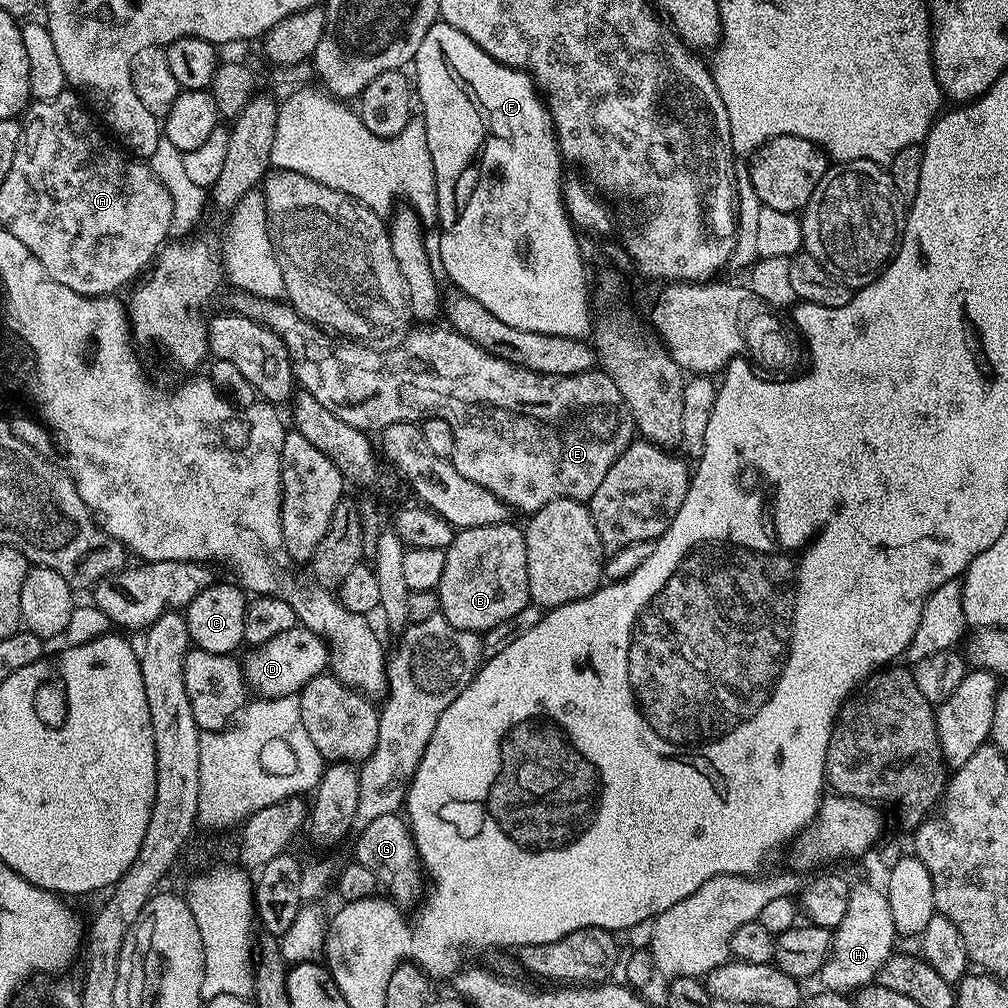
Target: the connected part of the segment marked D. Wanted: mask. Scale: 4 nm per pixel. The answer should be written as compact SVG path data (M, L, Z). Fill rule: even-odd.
M303 626L286 630L284 634L278 634L278 638L270 638L270 642L249 647L247 651L242 656L244 679L249 689L260 698L295 696L330 664L330 653L324 639Z

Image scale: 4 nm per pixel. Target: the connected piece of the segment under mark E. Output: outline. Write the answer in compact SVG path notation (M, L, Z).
M241 290L233 291L233 293L232 304L230 304L231 311L236 312L239 316L250 318L270 330L274 330L274 334L278 334L278 338L282 338L282 342L292 358L292 373L296 376L297 385L314 398L318 398L318 402L322 402L322 406L326 406L326 410L330 410L330 414L342 418L342 422L346 422L346 426L354 426L358 431L369 434L383 433L384 429L389 428L391 424L397 424L403 420L423 422L430 418L442 418L446 422L450 422L450 426L454 430L454 454L450 459L458 470L458 474L470 478L470 482L478 482L478 486L486 486L486 490L490 490L490 494L502 498L502 502L507 504L509 509L516 511L517 508L518 511L524 512L523 514L531 514L542 510L542 506L546 506L546 502L554 502L558 498L570 498L581 502L591 500L594 490L598 490L602 478L606 478L606 470L610 470L610 466L614 466L616 459L632 445L634 439L632 415L618 390L618 386L614 386L612 379L602 370L583 372L573 376L538 374L534 370L519 368L516 364L511 364L486 350L482 350L482 346L470 342L465 336L453 332L447 326L441 326L441 328L436 328L437 326L420 326L417 327L417 332L412 332L405 338L404 344L396 344L393 348L372 348L376 346L368 342L350 340L335 334L329 334L325 329L318 327L317 324L311 324L306 318L298 315L292 309L291 304L287 302L267 300Z

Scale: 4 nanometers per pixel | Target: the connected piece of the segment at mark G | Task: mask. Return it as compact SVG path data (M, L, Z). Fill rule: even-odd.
M387 812L374 818L374 822L363 825L359 831L360 837L356 840L355 863L366 866L366 870L371 870L377 885L397 905L412 904L416 899L419 901L421 899L422 865L416 846L412 842L412 832L408 829L405 817L395 812Z

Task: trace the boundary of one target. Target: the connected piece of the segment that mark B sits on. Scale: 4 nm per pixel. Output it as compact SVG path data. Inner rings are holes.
M518 523L474 526L457 531L450 546L444 549L446 567L438 595L439 615L458 626L458 630L486 633L494 626L514 618L532 599L526 574L526 542L523 527Z

